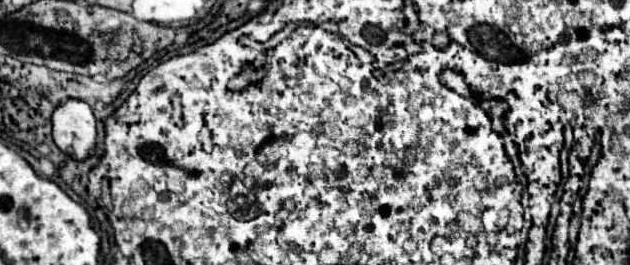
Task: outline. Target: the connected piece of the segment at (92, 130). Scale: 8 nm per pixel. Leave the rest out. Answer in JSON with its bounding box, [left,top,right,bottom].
[53,100,97,160]

